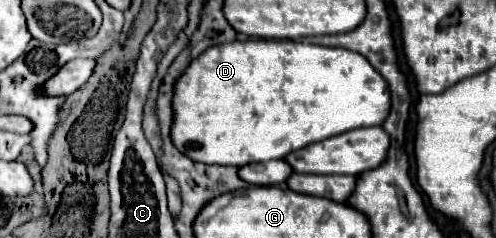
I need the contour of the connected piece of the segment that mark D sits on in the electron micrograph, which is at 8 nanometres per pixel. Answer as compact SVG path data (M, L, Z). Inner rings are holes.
M266 39L232 41L232 43L208 47L202 55L198 55L196 59L190 61L190 65L184 69L184 73L178 77L178 81L174 85L172 111L174 111L174 127L170 127L170 139L178 151L186 153L186 157L190 157L198 163L242 167L248 163L284 159L290 151L302 149L308 143L316 143L316 141L328 139L332 135L340 135L344 131L350 131L350 129L382 125L382 121L386 119L386 115L390 111L390 93L388 93L388 85L382 79L382 75L378 75L378 71L374 71L374 67L370 67L370 63L366 63L366 59L362 55L356 55L354 51L344 51L338 47L320 47L320 45L302 43L302 41L266 41Z

